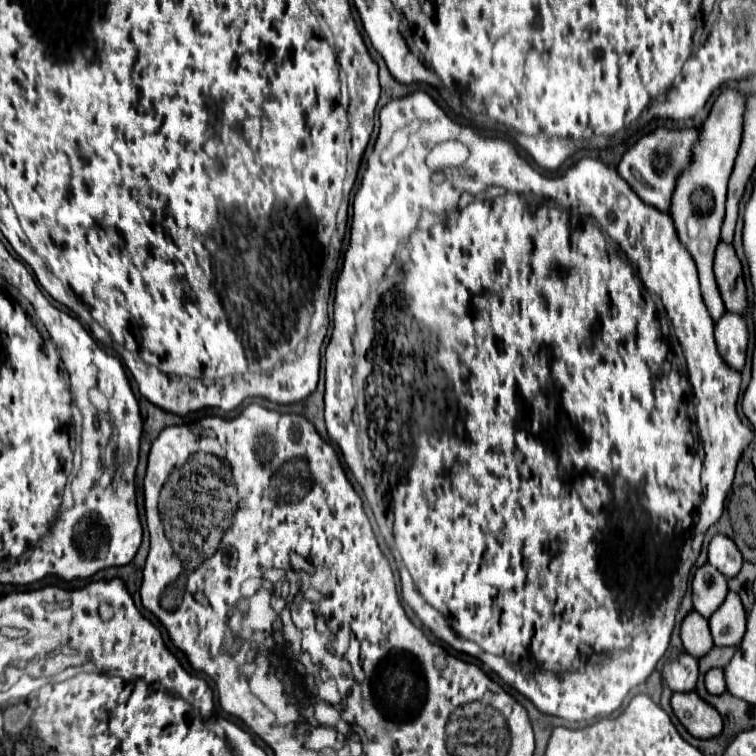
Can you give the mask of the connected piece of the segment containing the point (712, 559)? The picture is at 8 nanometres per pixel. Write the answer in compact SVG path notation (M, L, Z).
M719 534L709 544L709 564L713 564L727 578L733 578L743 566L743 556L729 536Z

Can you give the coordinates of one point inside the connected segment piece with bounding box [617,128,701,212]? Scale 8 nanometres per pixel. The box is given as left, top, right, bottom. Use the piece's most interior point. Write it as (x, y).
(652, 166)

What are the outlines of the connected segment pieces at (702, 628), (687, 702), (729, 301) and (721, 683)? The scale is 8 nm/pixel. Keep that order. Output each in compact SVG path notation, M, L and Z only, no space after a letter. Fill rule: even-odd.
M695 610L689 612L681 624L681 640L687 654L695 658L705 656L715 646L707 618L697 614Z
M697 692L673 694L671 708L687 732L695 738L713 738L723 730L723 718Z
M719 242L715 252L715 276L727 312L743 314L747 310L747 286L741 260L737 260L735 248L731 248L731 244Z
M721 668L709 670L707 676L705 676L705 686L707 686L707 690L709 690L711 694L721 694L721 692L725 692L727 688L725 688L725 674L723 674L723 670L721 670Z

